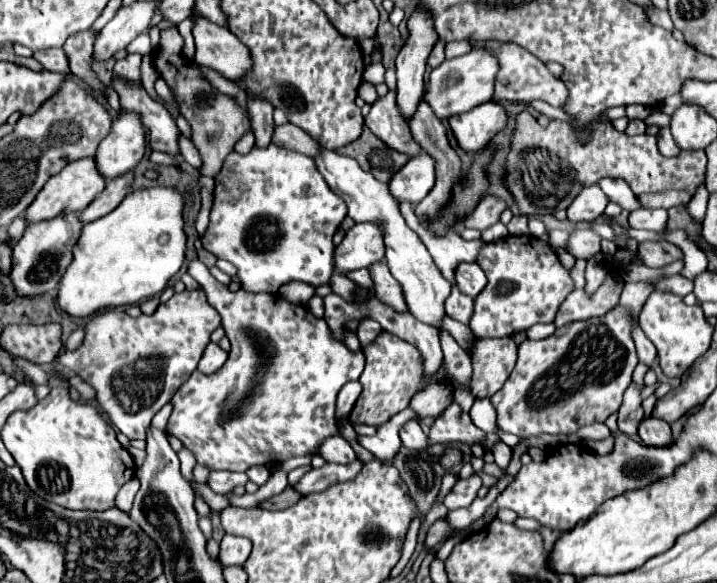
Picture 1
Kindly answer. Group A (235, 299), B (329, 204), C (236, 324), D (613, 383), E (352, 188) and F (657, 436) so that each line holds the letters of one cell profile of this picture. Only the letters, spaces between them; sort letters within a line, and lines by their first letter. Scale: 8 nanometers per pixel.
A C
B
D
E
F

